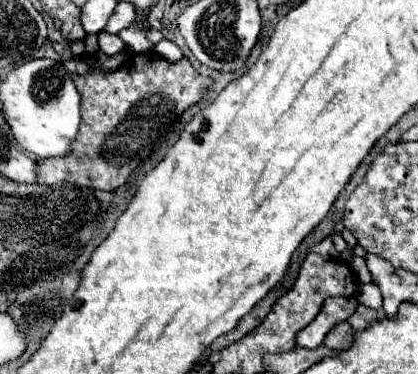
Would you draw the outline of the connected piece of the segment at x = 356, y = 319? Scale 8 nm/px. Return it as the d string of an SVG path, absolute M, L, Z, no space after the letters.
M359 305L359 307L355 309L355 313L347 319L347 323L349 323L355 331L363 331L363 329L369 327L371 321L375 321L375 317L377 317L377 311L373 311L373 309L365 307L365 305Z

